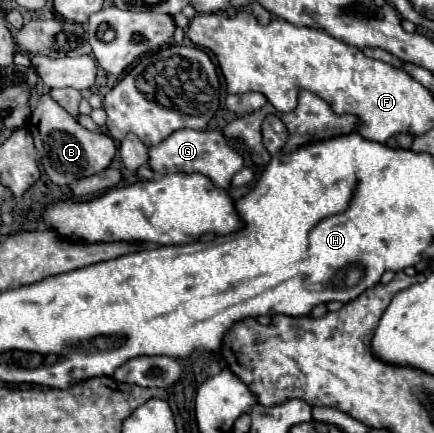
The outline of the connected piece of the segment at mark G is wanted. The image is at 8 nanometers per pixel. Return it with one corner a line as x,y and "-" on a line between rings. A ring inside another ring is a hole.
176,130
160,144
148,146
148,166
158,176
172,172
200,172
208,176
216,186
230,188
230,180
244,166
244,160
238,150
226,142
220,130

